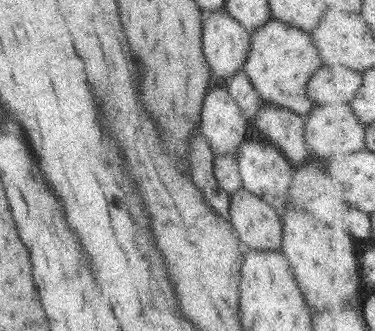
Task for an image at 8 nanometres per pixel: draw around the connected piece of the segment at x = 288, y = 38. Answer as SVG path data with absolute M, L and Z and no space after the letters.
M271 18L249 33L250 50L242 70L262 102L286 108L298 116L307 116L313 104L304 86L312 72L320 68L320 56L310 42L310 33Z

